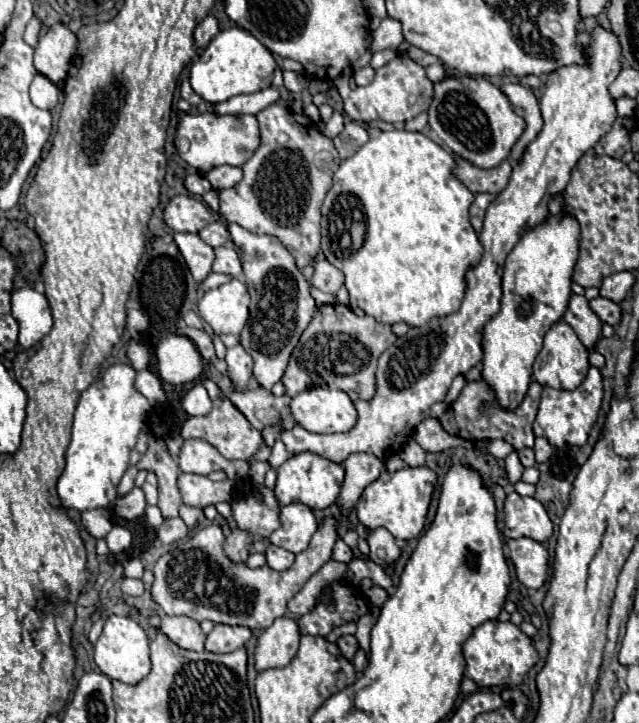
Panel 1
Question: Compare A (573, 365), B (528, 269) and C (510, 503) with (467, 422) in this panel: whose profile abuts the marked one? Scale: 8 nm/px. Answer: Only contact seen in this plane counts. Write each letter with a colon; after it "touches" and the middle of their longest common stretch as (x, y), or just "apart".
A: touches (537, 382)
B: touches (498, 403)
C: apart

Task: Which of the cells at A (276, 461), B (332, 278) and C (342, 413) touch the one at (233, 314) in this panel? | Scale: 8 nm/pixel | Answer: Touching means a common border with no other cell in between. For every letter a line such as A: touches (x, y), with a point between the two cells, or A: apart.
A: apart
B: apart
C: apart

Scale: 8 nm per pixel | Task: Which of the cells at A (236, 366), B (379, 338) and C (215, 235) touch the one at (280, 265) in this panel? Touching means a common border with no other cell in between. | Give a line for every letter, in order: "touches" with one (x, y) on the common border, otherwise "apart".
A: touches (249, 355)
B: touches (297, 343)
C: touches (228, 232)

